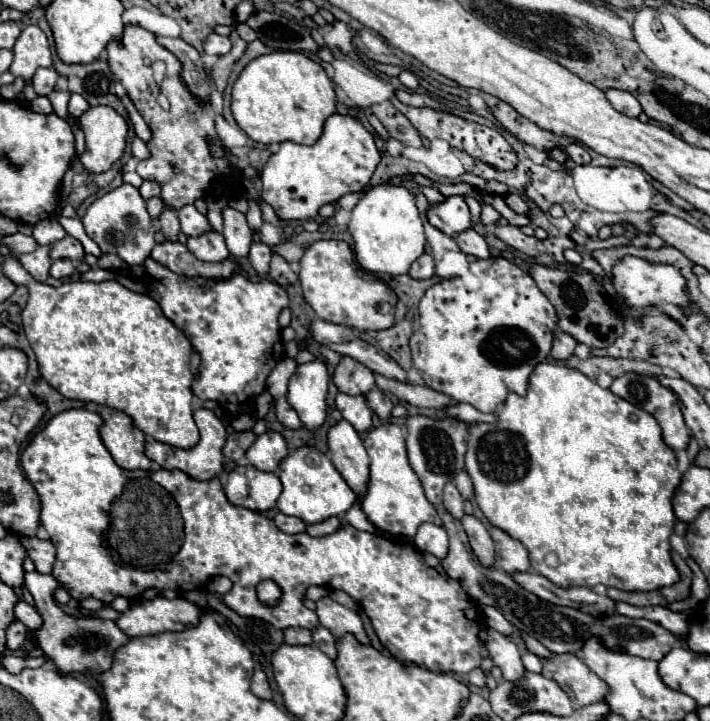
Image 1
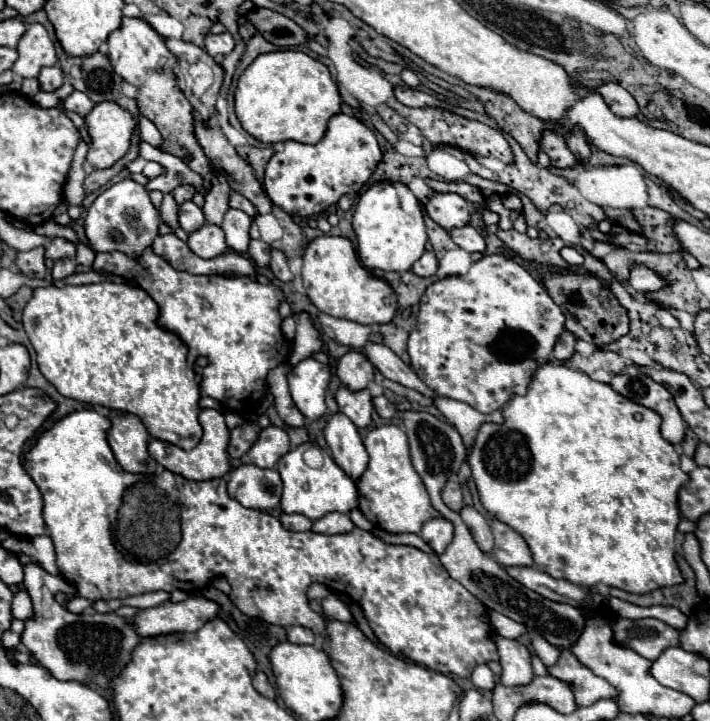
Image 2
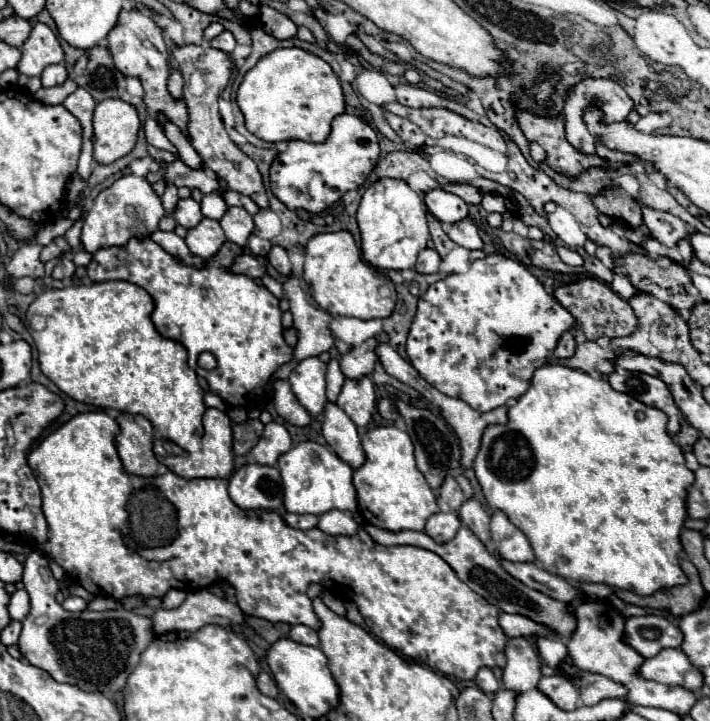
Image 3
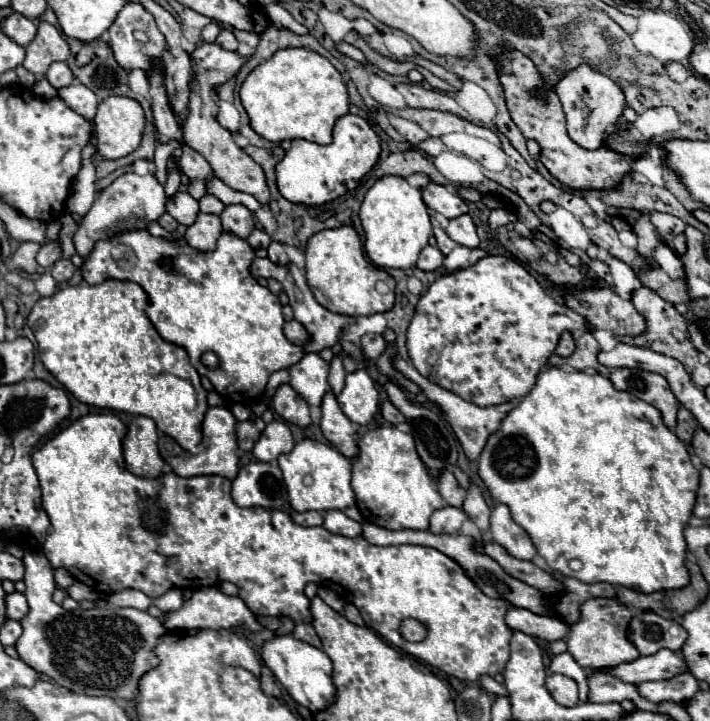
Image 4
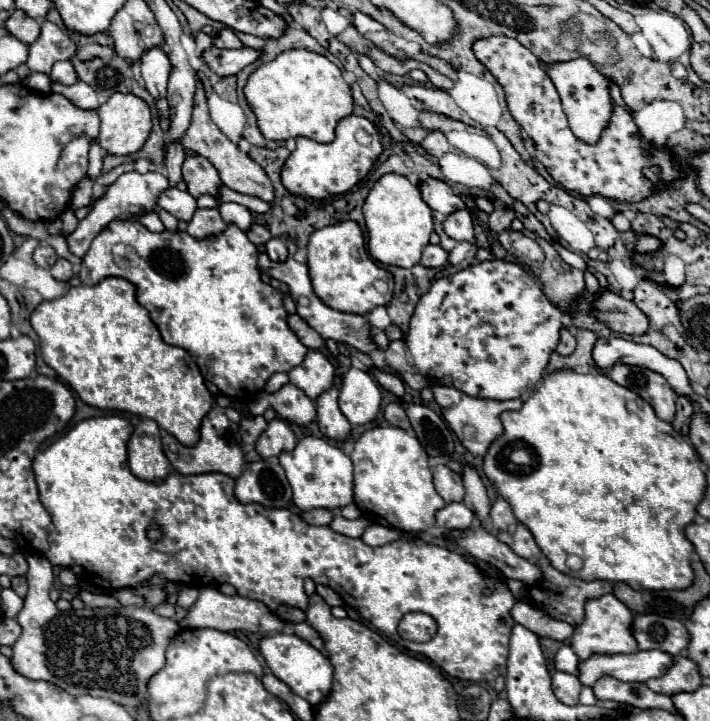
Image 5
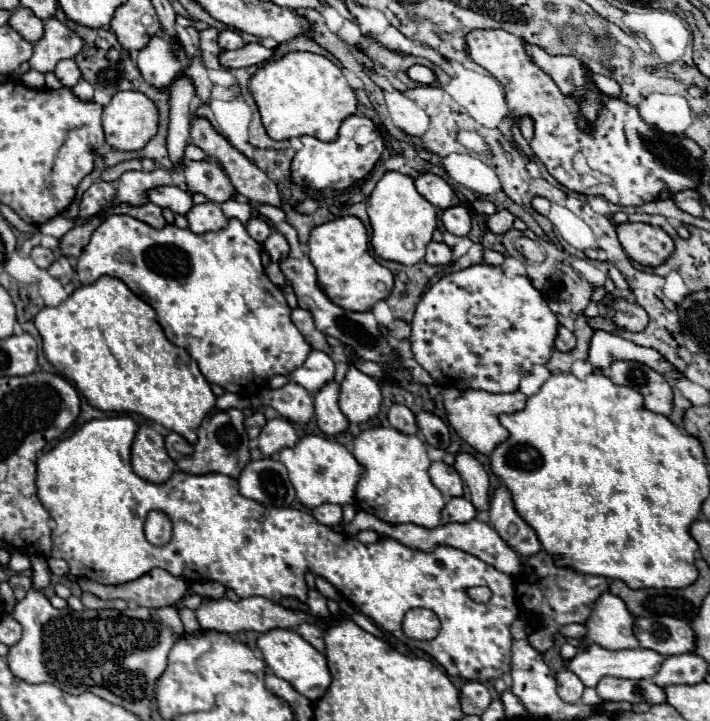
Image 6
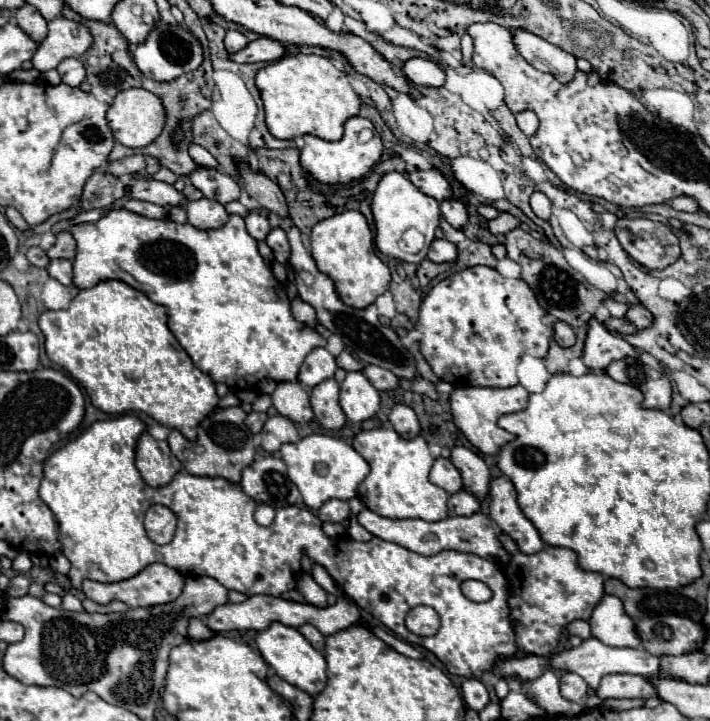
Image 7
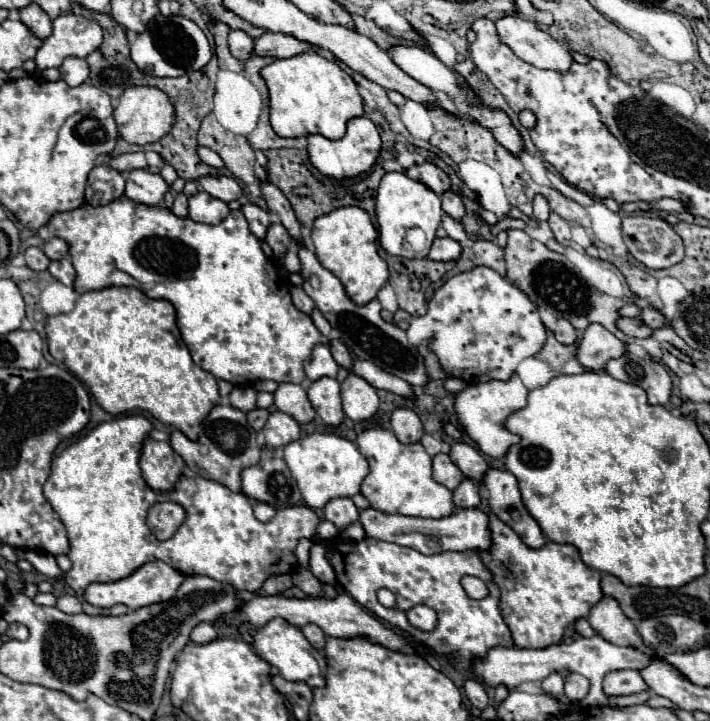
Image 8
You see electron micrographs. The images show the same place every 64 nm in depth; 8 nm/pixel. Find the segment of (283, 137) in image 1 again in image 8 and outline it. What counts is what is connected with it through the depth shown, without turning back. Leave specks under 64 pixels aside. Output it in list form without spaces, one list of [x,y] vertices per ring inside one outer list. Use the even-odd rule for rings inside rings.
[[[316,52],[274,60],[260,74],[270,90],[270,124],[278,136],[322,134],[330,140],[340,140],[346,134],[348,120],[364,114],[364,100],[352,76]]]

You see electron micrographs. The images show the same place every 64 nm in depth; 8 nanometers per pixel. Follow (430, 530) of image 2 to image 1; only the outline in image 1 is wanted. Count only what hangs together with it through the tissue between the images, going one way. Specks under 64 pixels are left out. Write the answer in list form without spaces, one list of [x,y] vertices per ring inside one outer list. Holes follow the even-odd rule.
[[[422,524],[414,536],[414,544],[418,550],[430,552],[442,560],[448,552],[448,532],[438,524]]]

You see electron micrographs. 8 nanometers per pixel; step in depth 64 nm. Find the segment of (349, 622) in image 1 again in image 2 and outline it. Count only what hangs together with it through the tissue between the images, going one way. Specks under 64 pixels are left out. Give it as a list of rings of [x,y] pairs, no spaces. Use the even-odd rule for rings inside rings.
[[[328,594],[322,600],[322,608],[324,608],[324,614],[330,616],[330,618],[336,618],[336,620],[342,620],[342,622],[352,622],[352,614],[350,614],[348,606],[334,594]]]

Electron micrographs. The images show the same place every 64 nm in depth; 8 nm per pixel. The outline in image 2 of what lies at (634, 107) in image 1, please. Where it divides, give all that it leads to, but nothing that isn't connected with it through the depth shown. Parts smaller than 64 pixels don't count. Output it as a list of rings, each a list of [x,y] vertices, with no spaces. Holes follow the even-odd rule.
[[[608,82],[608,84],[600,84],[594,88],[594,92],[598,92],[606,104],[610,104],[610,108],[614,108],[616,116],[626,116],[632,118],[638,114],[638,104],[632,98],[632,94],[628,90],[624,90],[620,84]]]

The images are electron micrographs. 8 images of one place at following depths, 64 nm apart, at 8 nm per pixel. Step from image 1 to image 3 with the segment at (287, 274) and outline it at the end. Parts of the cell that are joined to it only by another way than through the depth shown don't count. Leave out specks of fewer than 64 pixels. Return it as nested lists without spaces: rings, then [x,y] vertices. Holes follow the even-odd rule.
[[[274,246],[268,254],[268,262],[280,272],[280,274],[288,274],[290,272],[290,260],[288,260],[288,252],[282,246]]]

